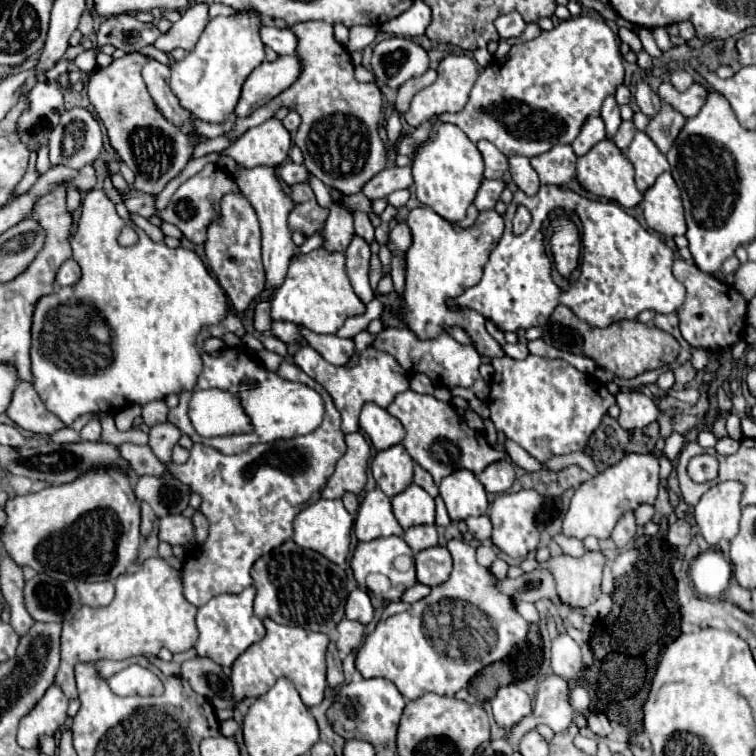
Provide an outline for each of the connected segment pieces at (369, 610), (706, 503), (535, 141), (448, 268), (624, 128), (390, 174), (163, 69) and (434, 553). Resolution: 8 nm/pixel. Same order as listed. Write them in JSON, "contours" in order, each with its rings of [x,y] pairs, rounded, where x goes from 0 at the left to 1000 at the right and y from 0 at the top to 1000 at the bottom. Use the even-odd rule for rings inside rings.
{"contours":[[[[467,779],[459,790],[456,798],[456,816],[459,819],[470,819],[480,827],[485,827],[493,819],[493,803],[491,803],[491,792],[488,784],[483,779]]],[[[956,636],[943,642],[919,668],[919,689],[925,694],[927,708],[935,718],[948,721],[954,713],[967,716],[978,702],[978,687],[980,687],[980,657],[983,657],[983,639],[978,636]]],[[[766,20],[755,22],[750,28],[742,28],[729,41],[716,41],[716,46],[705,54],[694,54],[689,60],[679,60],[668,78],[649,81],[647,89],[639,91],[634,99],[620,136],[612,147],[599,152],[581,152],[578,163],[570,171],[570,181],[578,173],[578,165],[594,160],[604,165],[626,189],[642,184],[649,187],[665,205],[692,205],[692,208],[708,208],[718,200],[726,200],[734,189],[755,189],[761,179],[766,179],[766,171],[771,160],[779,152],[792,152],[792,142],[803,126],[813,123],[813,115],[824,107],[824,75],[819,70],[819,54],[816,46],[808,41],[808,36],[798,25]],[[676,139],[687,142],[687,163],[676,163],[676,171],[671,168],[668,149],[676,144]]],[[[552,274],[544,276],[538,287],[538,300],[544,303],[546,324],[538,332],[538,374],[533,390],[536,406],[530,409],[528,419],[549,443],[554,443],[554,448],[573,448],[575,443],[583,443],[591,430],[604,430],[623,443],[636,470],[665,472],[663,456],[642,435],[639,417],[599,414],[597,409],[591,409],[591,403],[586,403],[591,396],[612,388],[615,382],[636,372],[647,335],[655,329],[665,308],[665,287],[655,276],[634,279],[634,290],[620,303],[612,303],[578,284],[570,274]]],[[[821,160],[821,165],[819,165],[819,173],[816,173],[816,179],[811,181],[811,187],[816,189],[816,194],[827,202],[827,197],[832,194],[832,189],[835,189],[835,184],[837,184],[837,179],[840,179],[840,165],[837,165],[837,160]]],[[[512,221],[480,247],[480,255],[493,266],[509,263],[515,255],[525,250],[541,250],[544,245],[546,245],[544,221]]],[[[197,78],[189,86],[189,104],[192,104],[194,120],[200,123],[202,134],[216,147],[216,152],[226,163],[231,163],[242,176],[253,176],[250,165],[255,163],[255,157],[247,157],[247,147],[237,142],[237,134],[224,118],[224,89],[208,78]]],[[[567,724],[549,734],[552,745],[552,769],[567,776],[589,771],[597,758],[597,731],[591,724]]]]}

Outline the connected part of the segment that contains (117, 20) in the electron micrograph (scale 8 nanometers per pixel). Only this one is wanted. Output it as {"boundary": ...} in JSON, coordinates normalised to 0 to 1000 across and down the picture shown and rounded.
{"boundary":[[[168,17],[142,22],[128,41],[131,60],[144,57],[149,62],[163,65],[165,70],[184,67],[187,62],[205,57],[208,49],[213,49],[213,41],[202,30],[187,30]]]}

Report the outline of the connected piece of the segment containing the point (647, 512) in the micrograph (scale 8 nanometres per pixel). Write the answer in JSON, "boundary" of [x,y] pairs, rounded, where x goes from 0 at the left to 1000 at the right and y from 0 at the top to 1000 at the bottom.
{"boundary":[[[848,665],[843,673],[840,673],[840,684],[843,684],[843,694],[851,697],[856,689],[861,689],[861,684],[866,681],[866,671],[858,668],[858,665]]]}

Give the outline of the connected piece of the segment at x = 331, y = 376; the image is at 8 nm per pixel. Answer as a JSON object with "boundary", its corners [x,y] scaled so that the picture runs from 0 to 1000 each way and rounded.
{"boundary":[[[398,456],[390,467],[388,467],[388,480],[403,491],[409,499],[414,499],[422,509],[427,509],[433,515],[433,520],[440,525],[440,533],[446,538],[446,544],[451,546],[451,570],[454,573],[467,573],[475,567],[475,546],[483,530],[493,530],[501,538],[512,538],[517,533],[517,528],[522,528],[525,520],[538,517],[541,515],[541,493],[522,478],[522,472],[517,472],[509,464],[501,464],[496,459],[485,459],[475,467],[475,478],[467,485],[451,483],[443,485],[438,480],[433,480],[417,462],[411,462],[409,456]]]}

